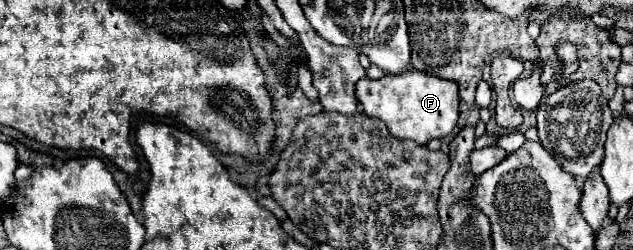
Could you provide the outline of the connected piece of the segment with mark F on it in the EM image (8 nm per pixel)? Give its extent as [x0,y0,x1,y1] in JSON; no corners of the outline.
[357,70,459,144]

